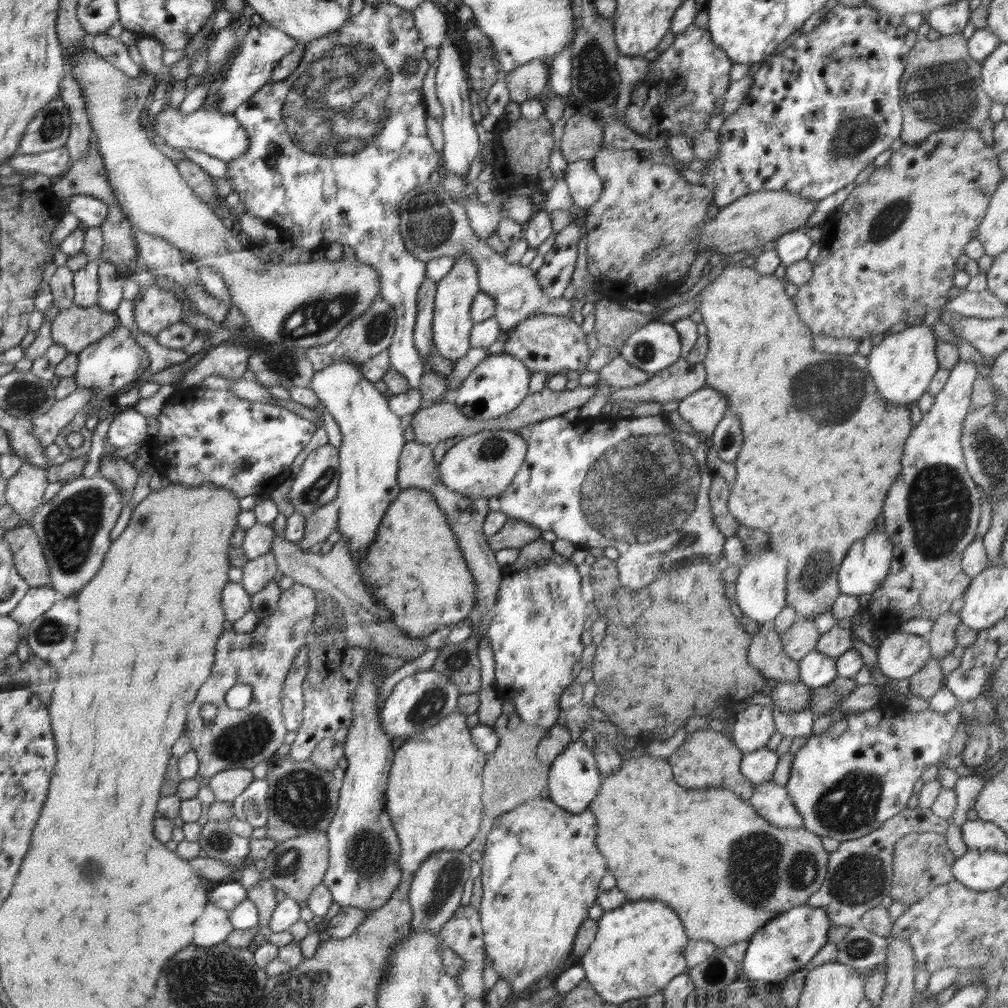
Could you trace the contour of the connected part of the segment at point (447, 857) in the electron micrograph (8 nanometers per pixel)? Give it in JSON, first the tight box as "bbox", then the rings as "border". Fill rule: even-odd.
{"bbox":[409,850,472,935],"border":[[[461,850],[440,851],[422,862],[414,872],[409,890],[409,903],[413,910],[412,930],[430,931],[435,935],[439,932],[442,925],[462,905],[461,896],[465,882],[469,879],[470,864],[472,860],[469,855]]]}

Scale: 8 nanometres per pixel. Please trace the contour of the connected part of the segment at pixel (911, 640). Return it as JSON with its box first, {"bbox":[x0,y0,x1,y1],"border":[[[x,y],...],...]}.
{"bbox":[877,630,930,682],"border":[[[892,630],[877,648],[877,668],[894,682],[910,679],[930,660],[927,637]]]}

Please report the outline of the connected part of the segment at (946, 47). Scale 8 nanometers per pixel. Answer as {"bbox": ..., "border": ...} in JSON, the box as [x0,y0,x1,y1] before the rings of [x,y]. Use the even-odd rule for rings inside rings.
{"bbox":[899,33,993,145],"border":[[[962,33],[942,36],[936,40],[919,37],[907,56],[908,64],[900,81],[901,111],[903,112],[902,132],[899,136],[904,143],[920,142],[934,132],[952,128],[973,128],[987,144],[992,145],[993,123],[989,110],[993,100],[981,87],[981,62],[969,55],[967,40]]]}

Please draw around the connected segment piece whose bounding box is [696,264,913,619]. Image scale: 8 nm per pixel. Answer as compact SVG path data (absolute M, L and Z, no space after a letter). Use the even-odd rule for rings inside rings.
M728 264L722 270L722 274L715 280L710 281L702 289L697 295L696 300L696 311L700 312L704 324L708 327L706 336L709 341L709 349L702 362L707 372L705 386L716 389L723 395L726 395L728 411L735 412L740 416L742 430L744 430L744 444L742 444L740 454L736 458L738 476L736 476L736 482L732 486L732 494L730 494L727 502L728 510L742 526L760 528L764 532L770 532L770 544L772 546L768 546L768 548L786 555L788 559L786 577L787 596L785 598L787 605L795 608L801 619L812 619L820 612L830 611L837 596L841 593L838 586L837 572L840 563L846 556L847 550L856 540L868 536L872 530L876 529L876 522L874 520L882 512L880 510L880 506L882 506L880 500L884 500L884 494L888 492L888 488L894 484L894 480L900 474L902 448L904 448L904 442L906 442L906 438L910 436L913 429L910 411L905 404L892 404L888 402L878 392L877 386L869 373L869 360L867 356L860 355L858 352L851 355L842 355L814 350L812 346L814 340L812 332L806 324L802 324L793 299L786 295L785 283L774 275L758 274L758 272L754 272L752 267L744 268L742 266L742 268L738 268L733 264ZM798 408L810 412L810 416L820 426L814 426L814 422L808 422L806 430L802 430L802 420L804 420L806 414L800 412Z

